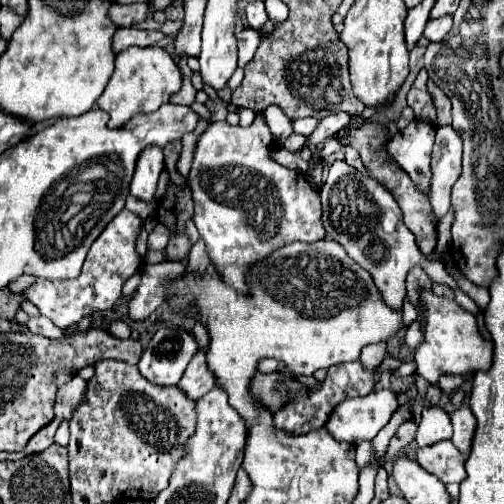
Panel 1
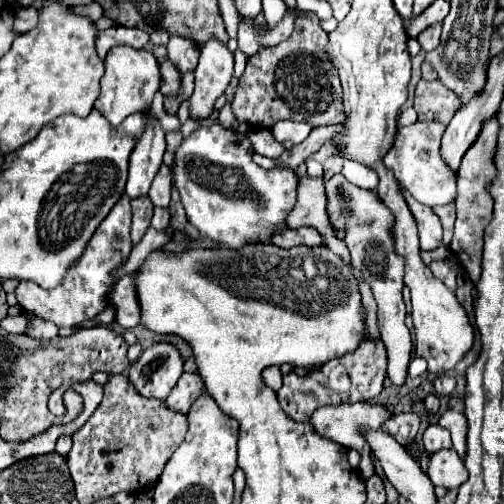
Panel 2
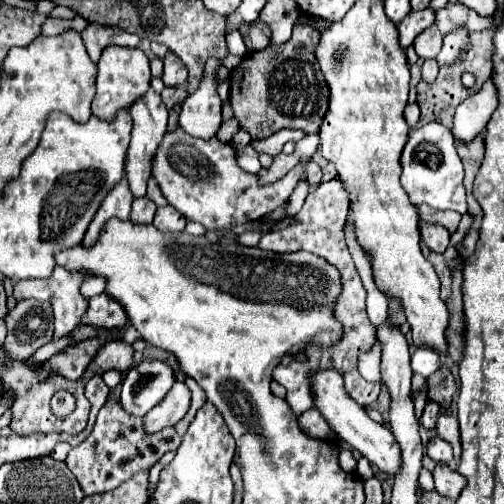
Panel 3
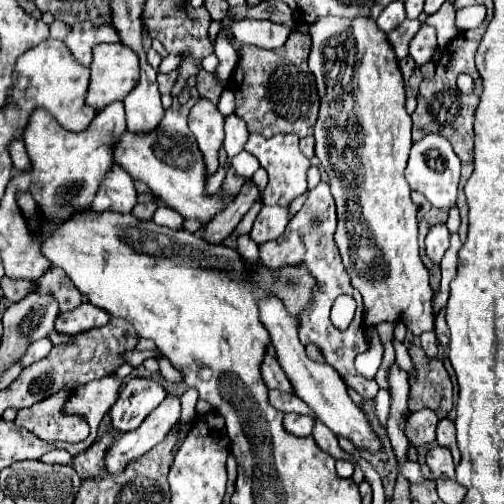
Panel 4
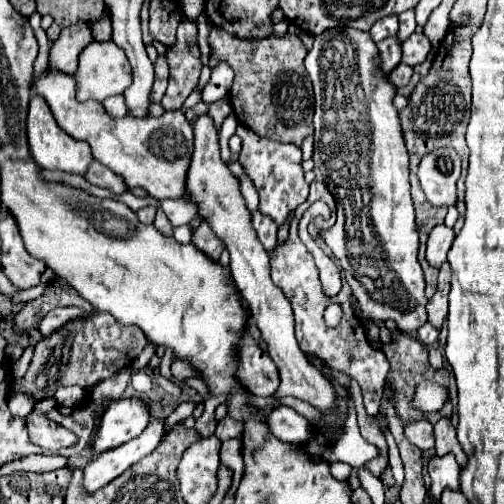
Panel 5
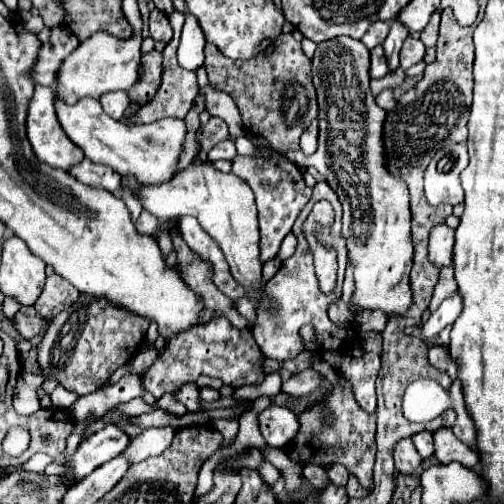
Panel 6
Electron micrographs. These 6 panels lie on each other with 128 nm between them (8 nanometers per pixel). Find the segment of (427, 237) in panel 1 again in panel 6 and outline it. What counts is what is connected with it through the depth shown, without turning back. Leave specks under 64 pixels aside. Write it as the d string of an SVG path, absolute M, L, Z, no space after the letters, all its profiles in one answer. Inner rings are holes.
M438 224L430 232L428 244L428 258L438 268L452 264L452 248L454 248L454 230L446 224Z

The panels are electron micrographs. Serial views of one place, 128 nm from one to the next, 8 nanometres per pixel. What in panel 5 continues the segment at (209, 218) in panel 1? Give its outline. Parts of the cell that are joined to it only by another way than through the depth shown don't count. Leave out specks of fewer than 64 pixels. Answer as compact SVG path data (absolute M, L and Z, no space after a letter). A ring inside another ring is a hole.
M48 66L48 74L44 70L32 82L32 88L36 94L40 94L46 100L58 126L72 138L88 142L96 160L102 162L104 166L112 168L116 174L120 174L124 178L124 182L128 184L128 188L140 186L152 198L184 198L186 196L186 176L188 176L188 164L192 160L194 138L192 138L192 126L182 110L164 112L158 118L144 118L144 120L138 120L134 116L124 116L122 122L118 122L106 114L101 103L93 100L86 101L84 104L78 102L76 100L76 76L68 76L66 72L56 72L50 66Z

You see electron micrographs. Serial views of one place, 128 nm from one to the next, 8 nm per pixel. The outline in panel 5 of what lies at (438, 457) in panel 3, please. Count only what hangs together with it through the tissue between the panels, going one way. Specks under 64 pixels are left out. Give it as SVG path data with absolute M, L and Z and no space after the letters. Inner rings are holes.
M446 454L446 456L434 456L430 462L428 462L428 474L432 478L432 486L430 486L430 496L432 500L434 498L440 498L442 490L444 488L452 488L452 490L458 490L458 474L460 474L460 466L456 464L454 456L452 454Z

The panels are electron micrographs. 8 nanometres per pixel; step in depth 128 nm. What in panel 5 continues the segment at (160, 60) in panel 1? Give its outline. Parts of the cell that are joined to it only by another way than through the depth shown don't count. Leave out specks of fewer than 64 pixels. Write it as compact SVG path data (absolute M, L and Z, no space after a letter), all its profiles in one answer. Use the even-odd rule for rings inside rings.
M112 40L110 42L92 42L80 54L80 66L76 70L76 80L78 80L76 98L80 102L86 102L86 100L102 102L108 96L122 94L132 84L132 68L128 64L128 58L124 56L124 50L118 48L116 44L112 44Z

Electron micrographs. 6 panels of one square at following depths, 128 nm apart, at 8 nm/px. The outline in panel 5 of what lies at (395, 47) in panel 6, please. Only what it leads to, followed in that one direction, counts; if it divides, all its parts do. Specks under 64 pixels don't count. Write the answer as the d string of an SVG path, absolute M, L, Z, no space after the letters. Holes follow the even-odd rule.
M410 8L408 12L402 12L400 16L398 16L398 20L400 20L400 30L398 30L398 38L400 40L406 40L412 32L414 32L414 28L416 28L416 18L414 18L414 10Z

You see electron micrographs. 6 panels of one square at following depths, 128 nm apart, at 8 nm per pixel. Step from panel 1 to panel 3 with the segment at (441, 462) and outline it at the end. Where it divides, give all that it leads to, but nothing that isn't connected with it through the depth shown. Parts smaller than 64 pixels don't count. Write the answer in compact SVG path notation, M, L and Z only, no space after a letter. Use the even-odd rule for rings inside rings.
M436 464L434 482L436 482L436 490L442 496L448 496L448 498L454 498L454 500L458 498L462 488L466 486L466 478L460 472L452 470L448 464Z

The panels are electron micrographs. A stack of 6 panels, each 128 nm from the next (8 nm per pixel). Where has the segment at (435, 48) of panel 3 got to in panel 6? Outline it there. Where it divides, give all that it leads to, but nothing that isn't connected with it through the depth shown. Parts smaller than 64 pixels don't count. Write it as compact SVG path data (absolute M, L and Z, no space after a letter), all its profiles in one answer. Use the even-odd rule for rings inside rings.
M408 36L404 46L402 46L402 50L400 50L400 66L404 70L408 70L416 62L420 62L424 58L424 54L426 54L426 48L424 48L422 40L416 40L416 38Z

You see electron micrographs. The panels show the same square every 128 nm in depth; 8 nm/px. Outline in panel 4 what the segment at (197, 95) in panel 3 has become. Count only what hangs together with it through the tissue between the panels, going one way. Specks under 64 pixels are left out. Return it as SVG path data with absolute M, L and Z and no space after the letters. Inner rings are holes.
M198 98L188 114L188 126L206 158L208 174L214 174L218 170L216 154L224 140L224 116L210 100Z

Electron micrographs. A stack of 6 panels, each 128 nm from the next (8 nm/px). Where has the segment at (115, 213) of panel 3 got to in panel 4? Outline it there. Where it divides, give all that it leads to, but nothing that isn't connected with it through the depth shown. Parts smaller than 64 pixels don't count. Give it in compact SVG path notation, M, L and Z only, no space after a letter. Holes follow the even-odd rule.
M114 166L112 172L104 178L100 190L96 192L96 198L92 202L92 212L132 212L136 204L136 188L128 172L124 172L120 166Z

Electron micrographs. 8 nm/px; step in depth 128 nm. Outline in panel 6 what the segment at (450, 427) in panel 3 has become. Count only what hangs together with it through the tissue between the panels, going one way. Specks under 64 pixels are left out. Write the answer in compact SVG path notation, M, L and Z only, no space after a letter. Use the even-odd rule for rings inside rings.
M440 428L434 432L434 446L434 456L440 464L448 464L454 460L466 468L476 468L478 464L478 452L474 448L464 446L450 428Z

